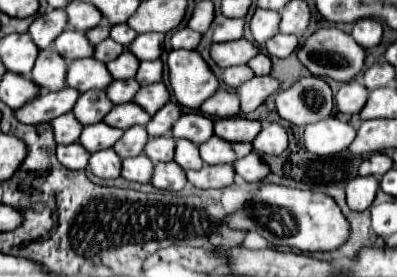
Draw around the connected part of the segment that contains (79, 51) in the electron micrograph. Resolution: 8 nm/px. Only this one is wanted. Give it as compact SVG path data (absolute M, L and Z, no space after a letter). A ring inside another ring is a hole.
M66 30L62 32L60 38L54 40L52 44L66 60L78 60L78 58L88 58L94 56L94 44L88 42L86 34L76 32L76 30Z

